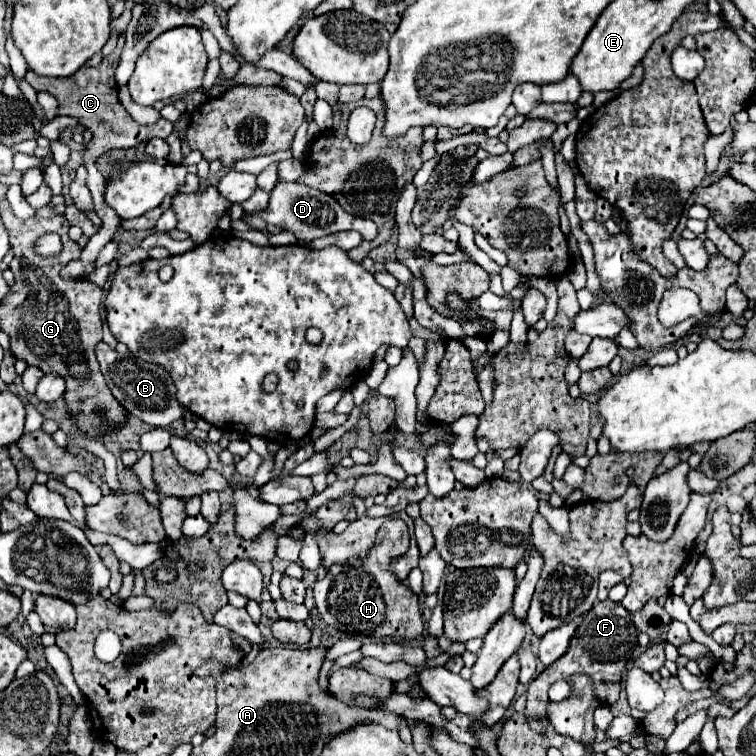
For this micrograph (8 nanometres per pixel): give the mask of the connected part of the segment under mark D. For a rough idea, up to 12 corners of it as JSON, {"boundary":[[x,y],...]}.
{"boundary":[[277,180],[255,216],[297,240],[357,230],[377,236],[373,220],[345,212],[331,194]]}

